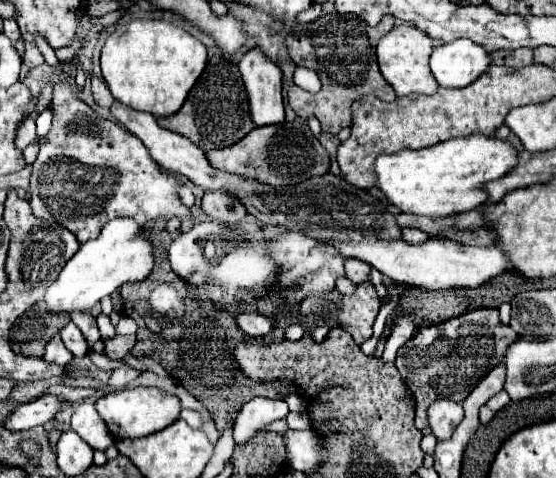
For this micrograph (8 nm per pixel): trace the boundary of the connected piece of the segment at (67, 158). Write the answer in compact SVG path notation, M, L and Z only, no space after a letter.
M61 76L61 82L55 86L51 110L55 112L53 128L45 136L47 142L39 144L39 156L33 164L33 176L31 176L33 200L29 204L37 218L65 226L77 236L79 242L97 238L101 228L113 218L133 216L139 224L147 224L155 218L169 220L177 216L181 222L191 218L189 208L183 206L183 202L177 196L177 186L183 182L181 176L177 174L163 176L159 172L157 162L149 156L147 148L143 146L143 142L125 128L121 128L119 124L101 118L85 102L81 102L75 96L75 90L67 84L65 76Z

